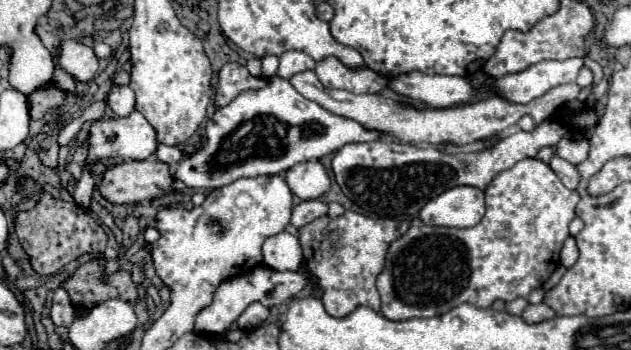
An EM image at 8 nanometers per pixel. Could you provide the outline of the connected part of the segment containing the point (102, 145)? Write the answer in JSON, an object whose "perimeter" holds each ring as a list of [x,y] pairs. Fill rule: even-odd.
{"perimeter":[[[134,111],[130,117],[114,117],[114,119],[100,119],[92,123],[90,137],[88,137],[88,157],[84,161],[84,167],[90,171],[96,161],[100,159],[110,159],[110,157],[122,157],[122,159],[148,159],[154,155],[158,147],[156,131],[154,127],[146,121],[146,117],[140,111]]]}

